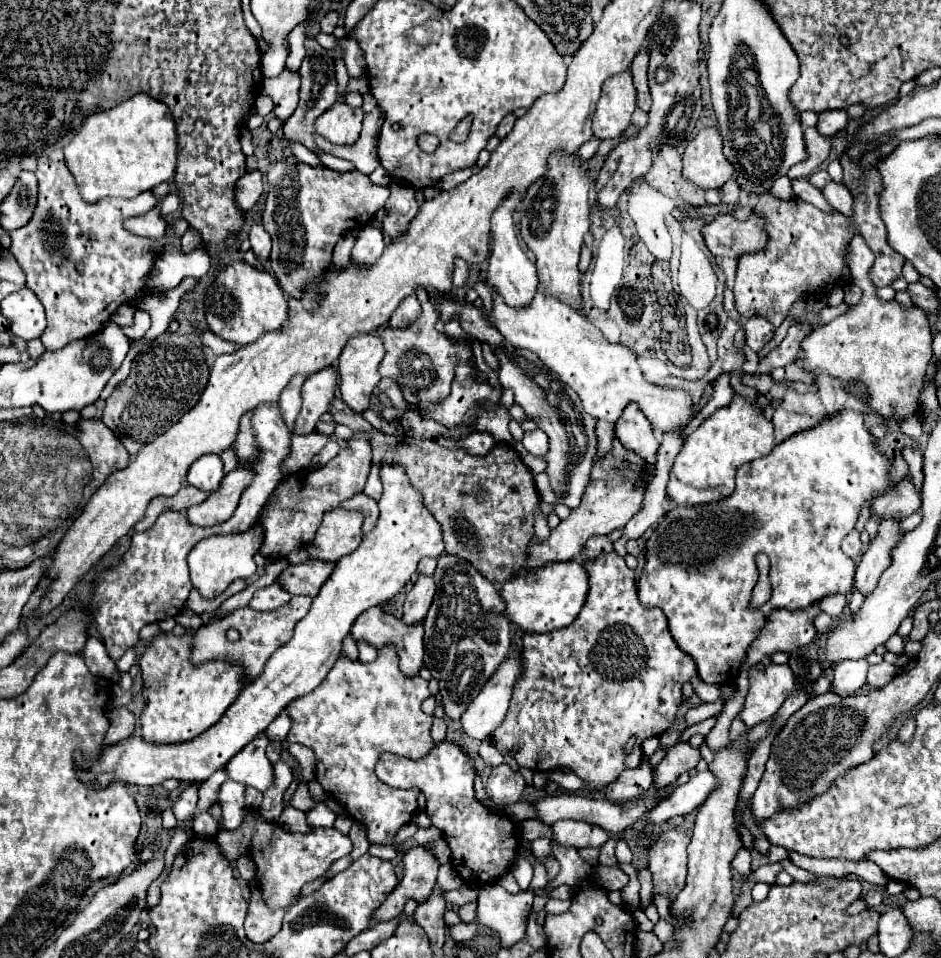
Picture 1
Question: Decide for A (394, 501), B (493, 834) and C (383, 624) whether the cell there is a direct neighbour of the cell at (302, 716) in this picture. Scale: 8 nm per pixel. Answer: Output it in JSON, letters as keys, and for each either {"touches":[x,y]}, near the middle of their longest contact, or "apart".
{"A":{"touches":[316,686]},"B":{"touches":[400,755]},"C":{"touches":[398,660]}}

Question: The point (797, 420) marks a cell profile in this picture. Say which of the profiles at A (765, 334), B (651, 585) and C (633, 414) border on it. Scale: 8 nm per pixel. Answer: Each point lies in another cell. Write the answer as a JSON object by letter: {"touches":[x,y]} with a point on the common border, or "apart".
{"A":"apart","B":{"touches":[802,429]},"C":"apart"}

